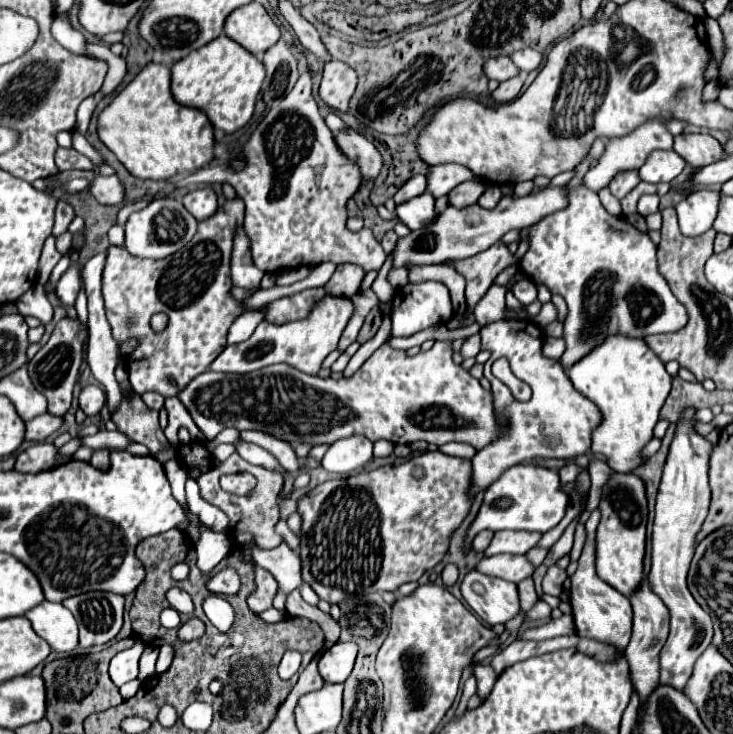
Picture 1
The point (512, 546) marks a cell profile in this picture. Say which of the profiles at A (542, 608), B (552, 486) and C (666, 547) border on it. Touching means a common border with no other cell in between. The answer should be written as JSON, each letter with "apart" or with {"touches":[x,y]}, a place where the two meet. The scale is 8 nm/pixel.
{"A":"apart","B":{"touches":[519,529]},"C":"apart"}

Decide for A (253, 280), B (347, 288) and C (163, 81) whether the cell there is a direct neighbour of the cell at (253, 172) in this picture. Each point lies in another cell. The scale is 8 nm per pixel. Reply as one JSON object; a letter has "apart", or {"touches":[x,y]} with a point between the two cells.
{"A":{"touches":[251,253]},"B":{"touches":[353,263]},"C":{"touches":[199,169]}}

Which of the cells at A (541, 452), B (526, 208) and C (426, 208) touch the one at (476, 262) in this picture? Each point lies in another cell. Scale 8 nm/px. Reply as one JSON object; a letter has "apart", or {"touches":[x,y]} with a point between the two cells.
{"A":{"touches":[481,297]},"B":{"touches":[473,255]},"C":"apart"}

